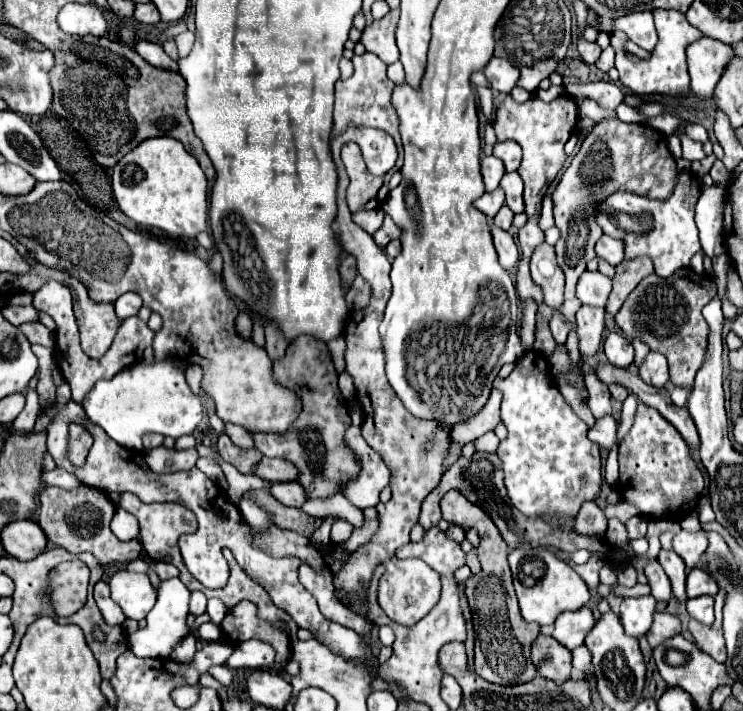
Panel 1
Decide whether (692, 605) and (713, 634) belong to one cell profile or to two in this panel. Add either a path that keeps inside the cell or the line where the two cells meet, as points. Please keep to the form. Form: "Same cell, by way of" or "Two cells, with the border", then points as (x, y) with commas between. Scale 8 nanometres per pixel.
Two cells, with the border (691, 618), (694, 618), (695, 620), (697, 620), (697, 622), (700, 622), (701, 624), (711, 626), (711, 624), (714, 622), (715, 598)

